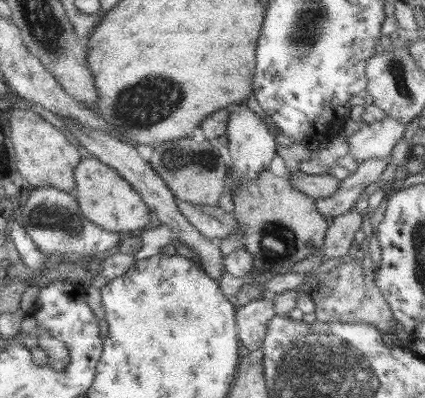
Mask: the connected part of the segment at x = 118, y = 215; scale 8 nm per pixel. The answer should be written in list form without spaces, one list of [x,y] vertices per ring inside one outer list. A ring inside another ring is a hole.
[[[95,158],[85,159],[76,169],[77,190],[75,195],[80,201],[85,217],[115,233],[138,231],[153,221],[152,209],[145,198],[137,191],[132,182],[127,181],[119,170]]]

